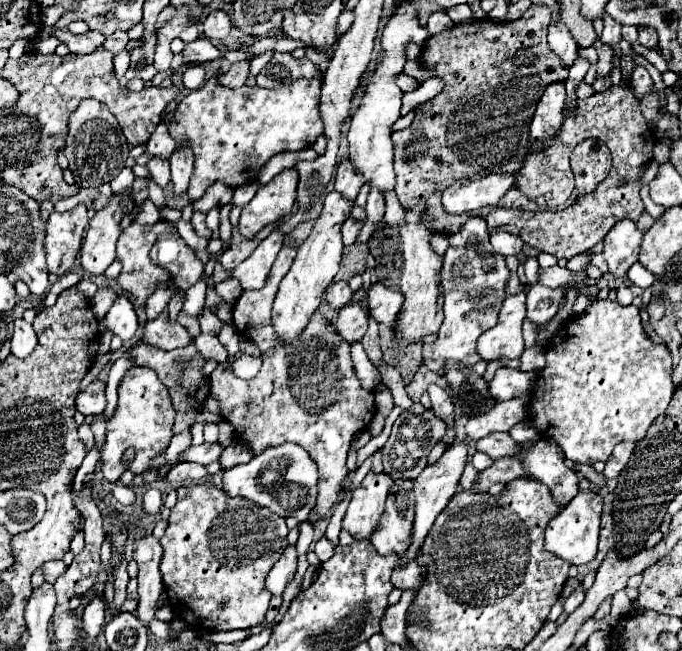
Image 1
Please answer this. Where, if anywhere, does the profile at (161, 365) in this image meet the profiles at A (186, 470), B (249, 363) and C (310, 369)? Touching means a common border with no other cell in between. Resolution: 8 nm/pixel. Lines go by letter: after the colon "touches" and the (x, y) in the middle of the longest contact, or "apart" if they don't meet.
A: apart
B: apart
C: touches (210, 385)

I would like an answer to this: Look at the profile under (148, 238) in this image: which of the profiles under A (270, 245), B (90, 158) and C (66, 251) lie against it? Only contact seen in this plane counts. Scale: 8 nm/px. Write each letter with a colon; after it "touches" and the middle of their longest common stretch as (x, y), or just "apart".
A: apart
B: apart
C: apart

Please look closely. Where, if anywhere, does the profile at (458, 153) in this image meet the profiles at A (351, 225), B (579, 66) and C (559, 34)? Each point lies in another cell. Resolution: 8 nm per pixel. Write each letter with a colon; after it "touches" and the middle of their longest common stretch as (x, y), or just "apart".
A: apart
B: touches (567, 75)
C: touches (551, 46)

